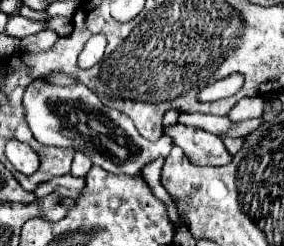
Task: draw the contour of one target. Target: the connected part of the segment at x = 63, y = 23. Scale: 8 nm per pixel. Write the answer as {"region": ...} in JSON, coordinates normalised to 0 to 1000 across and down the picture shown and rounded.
{"region":[[[201,69],[173,85],[173,118],[194,126],[208,150],[236,150],[257,126],[257,93],[236,69]]]}

